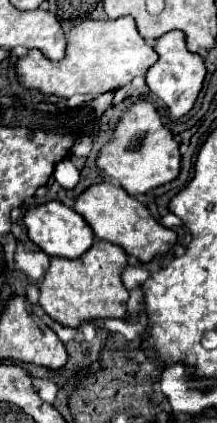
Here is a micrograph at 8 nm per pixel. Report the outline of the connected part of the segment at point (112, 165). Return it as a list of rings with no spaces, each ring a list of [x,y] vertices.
[[[146,100],[134,102],[126,112],[122,112],[110,140],[102,146],[96,166],[112,178],[116,186],[122,186],[130,196],[144,194],[166,182],[172,182],[180,174],[180,152],[178,142],[172,132],[162,124],[154,106]]]

